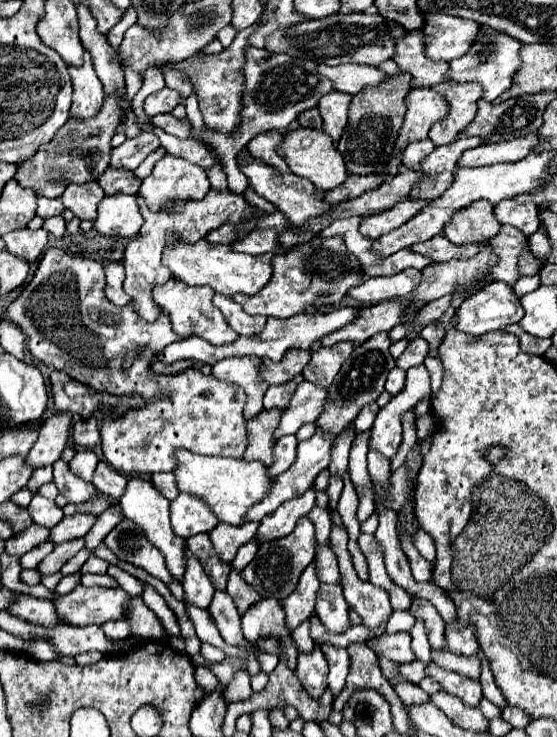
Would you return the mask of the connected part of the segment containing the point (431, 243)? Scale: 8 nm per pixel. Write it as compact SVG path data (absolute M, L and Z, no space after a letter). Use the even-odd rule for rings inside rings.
M436 235L424 243L416 243L412 247L412 251L442 263L442 261L450 261L450 259L470 259L480 251L480 247L478 245L454 245L444 235Z

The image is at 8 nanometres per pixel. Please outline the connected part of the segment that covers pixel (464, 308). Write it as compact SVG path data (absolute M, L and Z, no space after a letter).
M492 281L458 307L456 329L478 337L488 331L504 329L510 323L518 323L522 317L524 309L514 291L506 283Z

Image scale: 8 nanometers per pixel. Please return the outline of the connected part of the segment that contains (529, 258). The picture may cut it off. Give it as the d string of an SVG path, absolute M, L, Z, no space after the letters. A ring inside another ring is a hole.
M528 251L528 255L524 255L524 259L520 259L520 275L534 275L540 269L540 261Z

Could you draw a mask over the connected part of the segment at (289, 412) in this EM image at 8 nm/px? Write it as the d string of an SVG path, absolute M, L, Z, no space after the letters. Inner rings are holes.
M302 381L296 389L296 395L292 397L292 403L282 413L282 419L280 419L278 429L274 431L274 437L278 439L282 435L296 433L300 425L308 421L316 421L324 411L326 399L328 399L326 387L318 387L310 381Z

